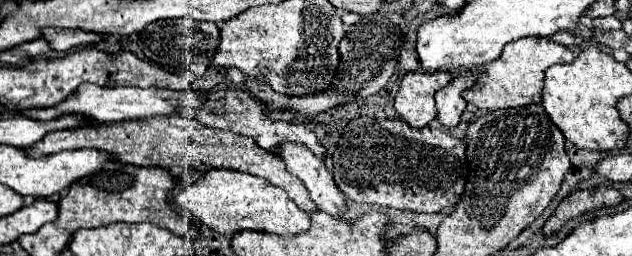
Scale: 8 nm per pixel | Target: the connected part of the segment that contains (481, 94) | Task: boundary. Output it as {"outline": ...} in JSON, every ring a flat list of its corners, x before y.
{"outline":[[519,38,505,44,501,56,483,66,471,88,463,92,463,98,477,108,497,110,497,108,517,108,525,104,535,104,541,100,543,72,553,64,567,64,575,56,567,46,551,42,547,38]]}

